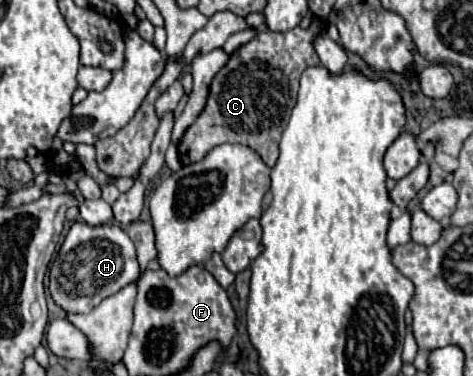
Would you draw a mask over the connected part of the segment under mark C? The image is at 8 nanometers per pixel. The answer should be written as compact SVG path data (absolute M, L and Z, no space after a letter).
M315 16L307 30L297 26L289 32L259 32L251 42L235 50L229 62L215 74L203 112L177 144L181 164L195 164L203 160L211 148L237 142L251 146L267 166L275 166L283 126L297 102L299 76L303 70L321 64L313 42L325 32L325 26L327 22Z

